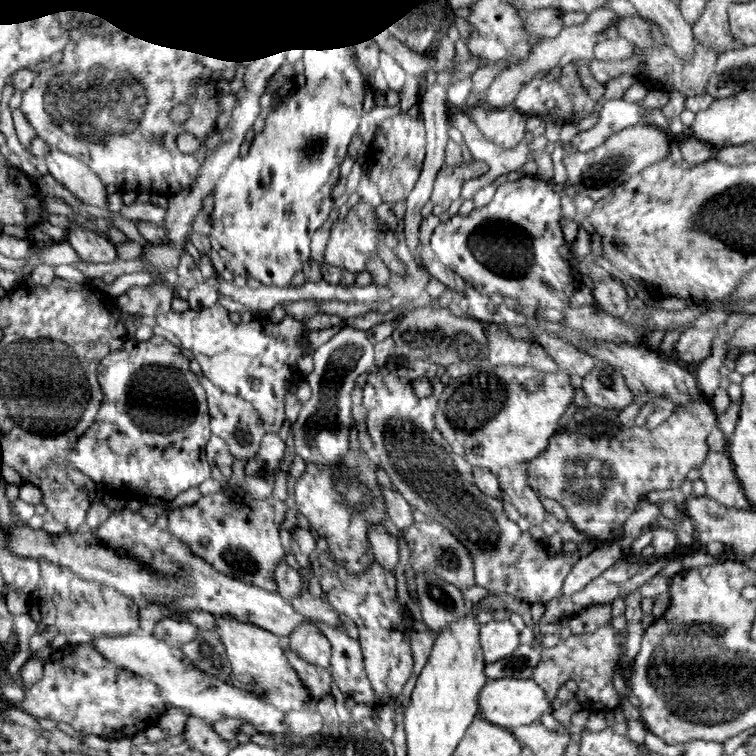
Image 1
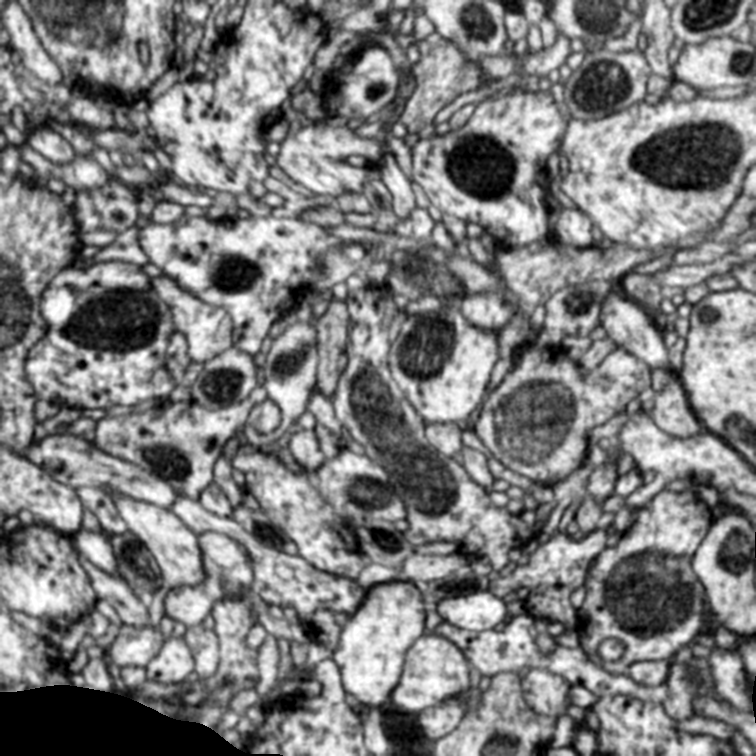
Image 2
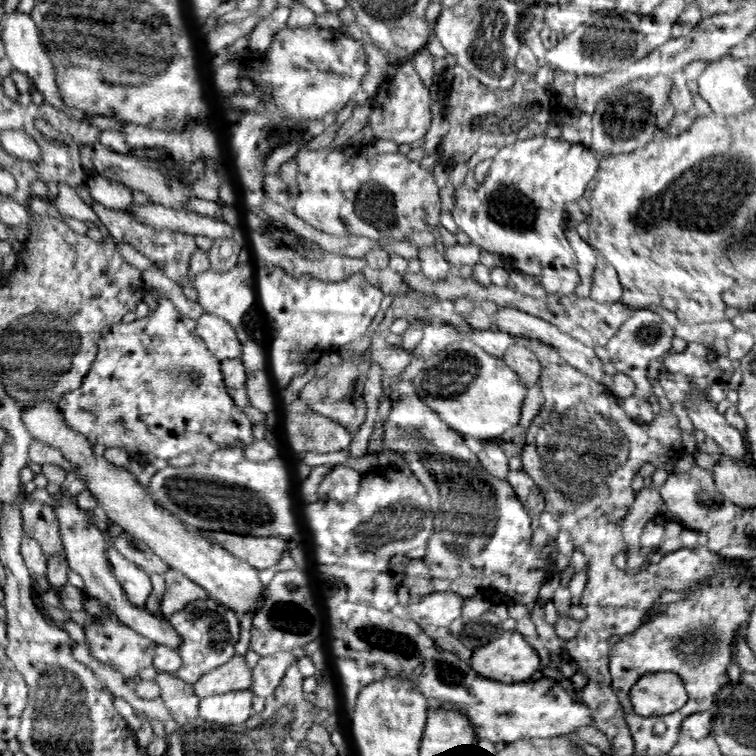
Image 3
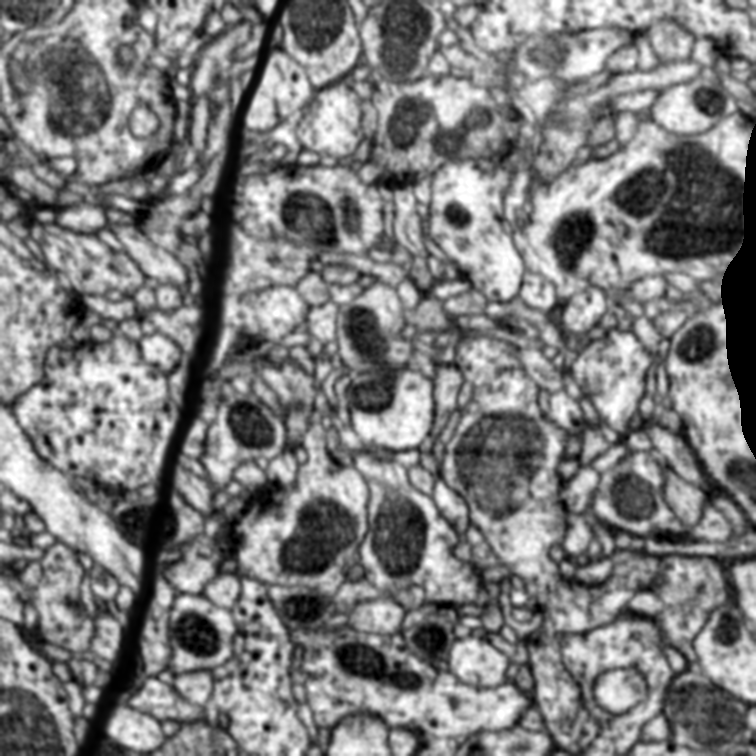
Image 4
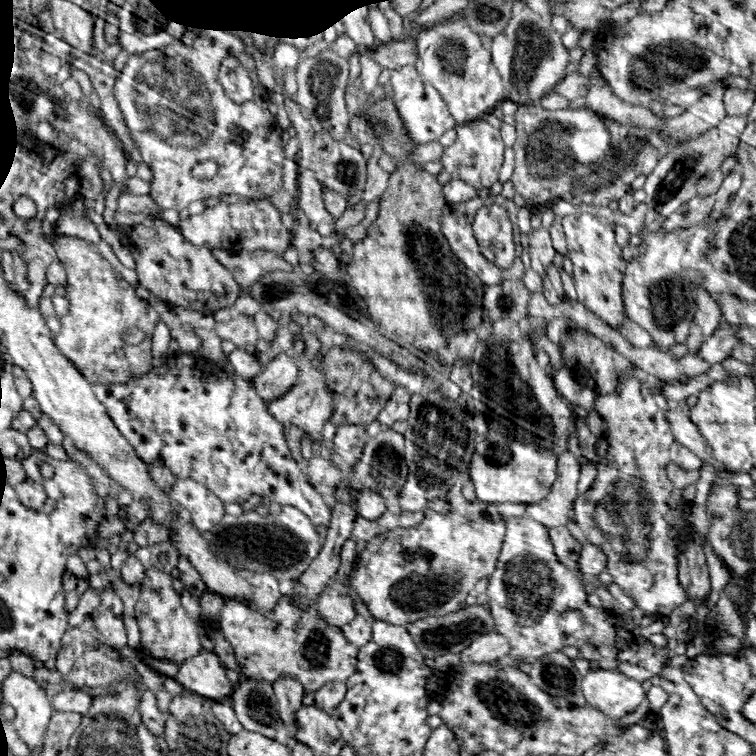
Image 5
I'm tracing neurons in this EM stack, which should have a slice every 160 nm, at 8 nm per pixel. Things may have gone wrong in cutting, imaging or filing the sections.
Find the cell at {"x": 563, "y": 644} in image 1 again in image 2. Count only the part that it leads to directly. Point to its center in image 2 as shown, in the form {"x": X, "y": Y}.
{"x": 558, "y": 569}

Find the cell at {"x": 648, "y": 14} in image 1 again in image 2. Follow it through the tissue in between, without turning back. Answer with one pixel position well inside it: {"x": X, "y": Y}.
{"x": 657, "y": 25}

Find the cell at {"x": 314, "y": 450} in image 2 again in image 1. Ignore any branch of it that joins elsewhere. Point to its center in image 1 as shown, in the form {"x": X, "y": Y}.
{"x": 386, "y": 555}

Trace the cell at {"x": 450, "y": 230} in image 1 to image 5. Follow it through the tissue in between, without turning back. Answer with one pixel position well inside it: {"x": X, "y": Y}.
{"x": 598, "y": 265}

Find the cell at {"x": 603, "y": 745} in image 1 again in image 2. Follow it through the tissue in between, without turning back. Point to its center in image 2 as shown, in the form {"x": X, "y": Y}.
{"x": 548, "y": 694}

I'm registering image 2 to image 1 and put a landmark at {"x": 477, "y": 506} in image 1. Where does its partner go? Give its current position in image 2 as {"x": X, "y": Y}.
{"x": 426, "y": 456}

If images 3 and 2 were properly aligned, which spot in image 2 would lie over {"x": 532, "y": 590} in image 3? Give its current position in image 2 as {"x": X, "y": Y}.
{"x": 497, "y": 554}

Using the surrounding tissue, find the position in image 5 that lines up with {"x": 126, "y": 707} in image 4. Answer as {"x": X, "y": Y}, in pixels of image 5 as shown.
{"x": 265, "y": 743}

